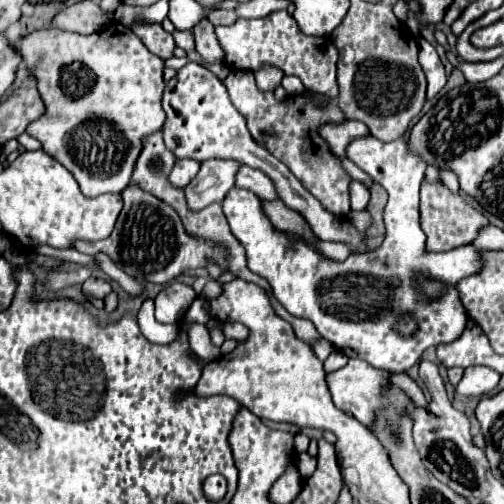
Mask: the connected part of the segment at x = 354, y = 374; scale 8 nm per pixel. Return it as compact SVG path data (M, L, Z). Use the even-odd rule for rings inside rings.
M350 358L344 368L326 374L326 384L328 384L330 396L332 396L332 402L336 404L336 408L340 408L342 412L352 414L352 416L354 416L358 422L362 422L364 426L370 426L370 424L372 424L374 412L376 412L380 406L394 404L398 410L410 410L410 408L414 406L412 400L410 400L402 390L390 386L384 370L372 368L368 362L364 362L364 360L360 360L360 358ZM382 386L390 386L390 394L388 394L388 396L382 396L382 394L380 394L380 392L382 392Z

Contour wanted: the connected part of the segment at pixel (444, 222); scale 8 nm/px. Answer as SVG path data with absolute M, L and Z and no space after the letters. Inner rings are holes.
M422 182L420 186L420 226L426 234L426 250L428 252L446 252L464 244L472 244L482 228L486 228L490 220L466 204L460 194L452 194L442 182Z

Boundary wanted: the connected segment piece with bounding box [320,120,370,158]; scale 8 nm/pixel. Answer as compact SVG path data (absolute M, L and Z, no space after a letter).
M346 120L342 124L324 124L322 138L330 144L332 152L338 158L346 158L346 146L356 140L356 138L366 138L370 136L370 130L364 126L364 123L354 120Z

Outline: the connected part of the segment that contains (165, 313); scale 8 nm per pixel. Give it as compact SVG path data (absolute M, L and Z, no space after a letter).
M172 282L168 284L158 296L156 296L156 320L162 324L170 324L178 318L182 310L194 302L196 292L192 286L182 284L182 282Z

